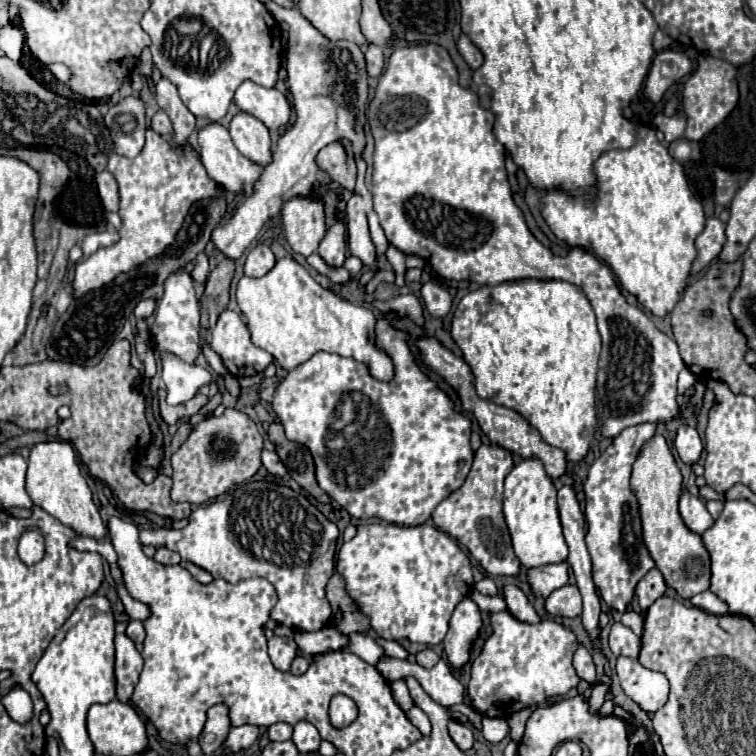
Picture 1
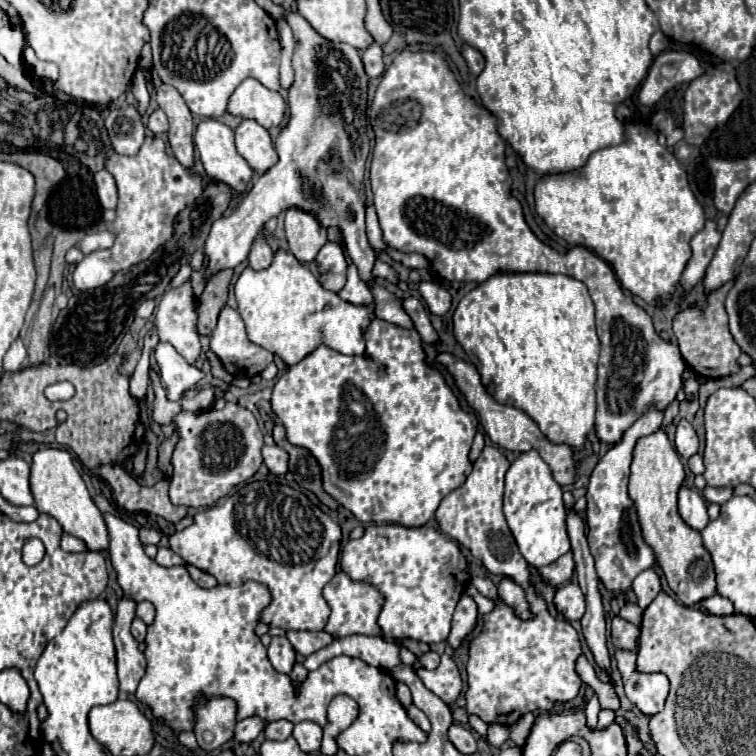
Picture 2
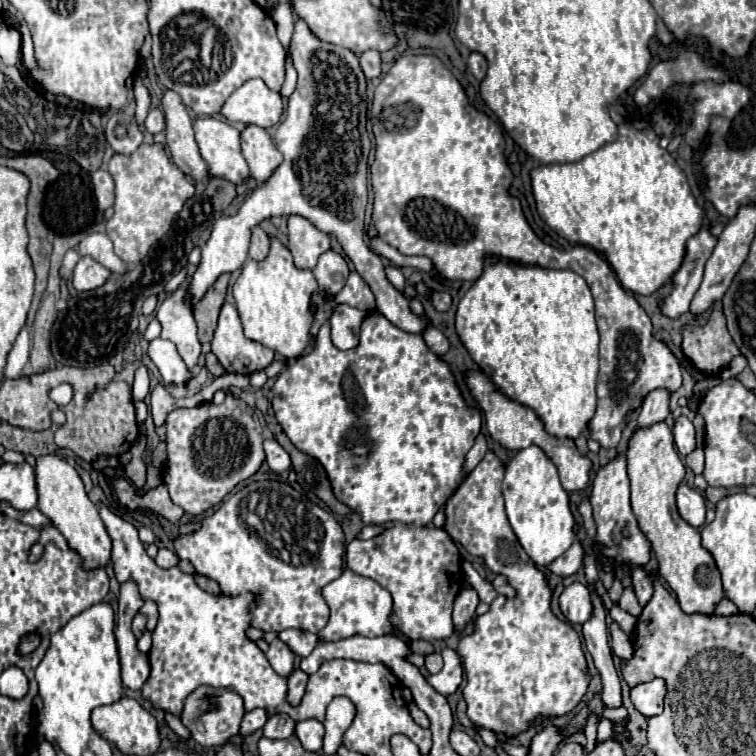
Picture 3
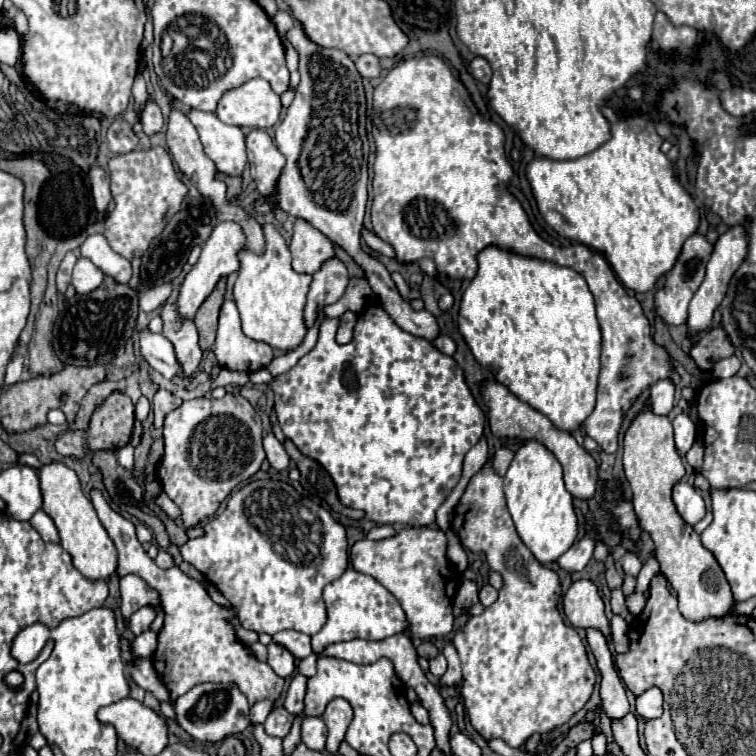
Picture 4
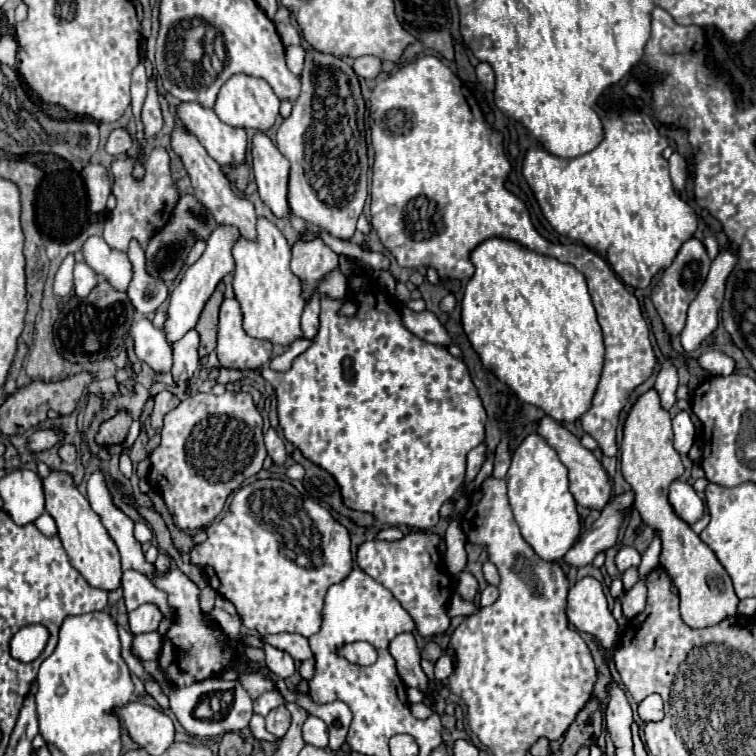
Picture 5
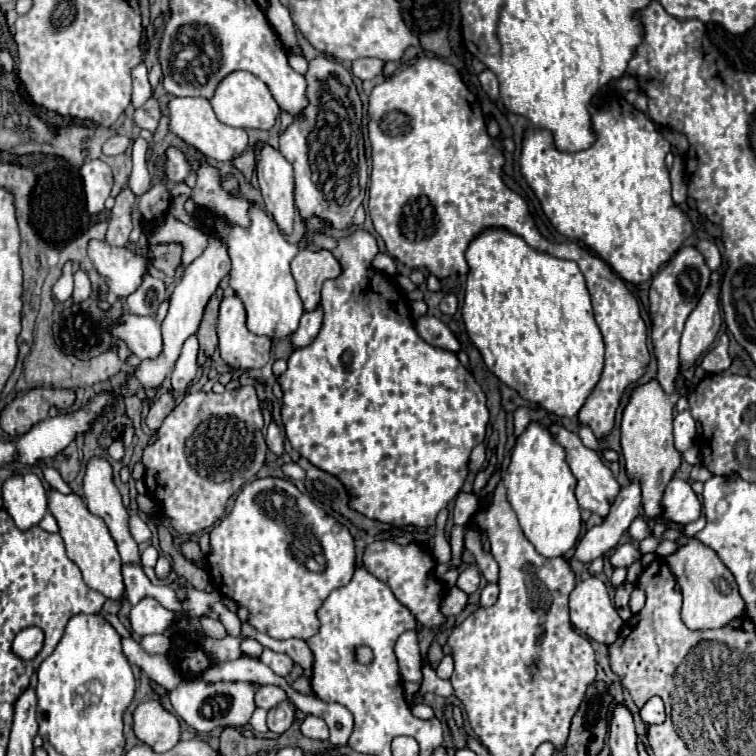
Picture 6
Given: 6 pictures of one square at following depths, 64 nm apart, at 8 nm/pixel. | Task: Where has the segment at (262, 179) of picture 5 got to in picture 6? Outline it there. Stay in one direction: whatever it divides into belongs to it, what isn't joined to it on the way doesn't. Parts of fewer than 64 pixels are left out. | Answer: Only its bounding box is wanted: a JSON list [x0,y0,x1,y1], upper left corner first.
[256,144,296,234]

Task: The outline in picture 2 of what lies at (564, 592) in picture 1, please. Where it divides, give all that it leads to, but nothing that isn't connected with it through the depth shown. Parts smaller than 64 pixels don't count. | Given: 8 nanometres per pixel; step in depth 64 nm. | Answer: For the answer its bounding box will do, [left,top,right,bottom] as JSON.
[554,584,584,620]

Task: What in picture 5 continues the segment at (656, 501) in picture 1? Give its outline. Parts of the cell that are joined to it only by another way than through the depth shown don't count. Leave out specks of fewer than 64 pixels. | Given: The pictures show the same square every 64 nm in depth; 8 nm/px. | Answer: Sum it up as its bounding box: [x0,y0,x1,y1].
[620,390,738,628]

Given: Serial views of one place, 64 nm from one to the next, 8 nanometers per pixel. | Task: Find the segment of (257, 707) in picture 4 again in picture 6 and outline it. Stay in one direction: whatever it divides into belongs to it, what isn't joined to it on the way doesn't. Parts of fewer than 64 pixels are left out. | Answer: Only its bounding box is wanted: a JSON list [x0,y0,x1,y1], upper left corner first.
[256,686,286,710]

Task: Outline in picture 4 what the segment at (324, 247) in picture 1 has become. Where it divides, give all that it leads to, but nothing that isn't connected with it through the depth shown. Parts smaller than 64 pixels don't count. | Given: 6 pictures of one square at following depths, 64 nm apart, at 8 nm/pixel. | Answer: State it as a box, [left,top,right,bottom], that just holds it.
[304,258,348,328]

